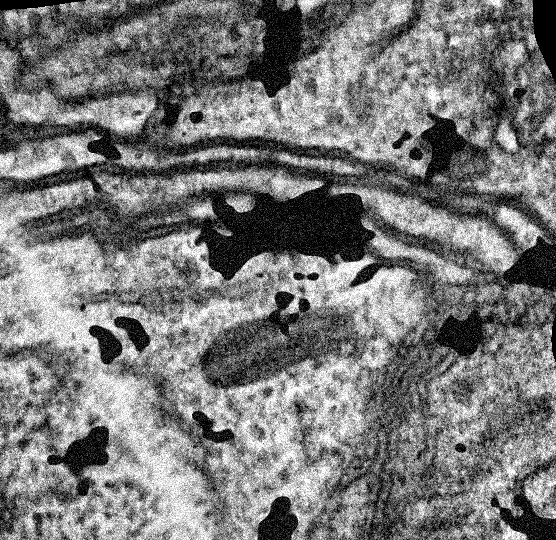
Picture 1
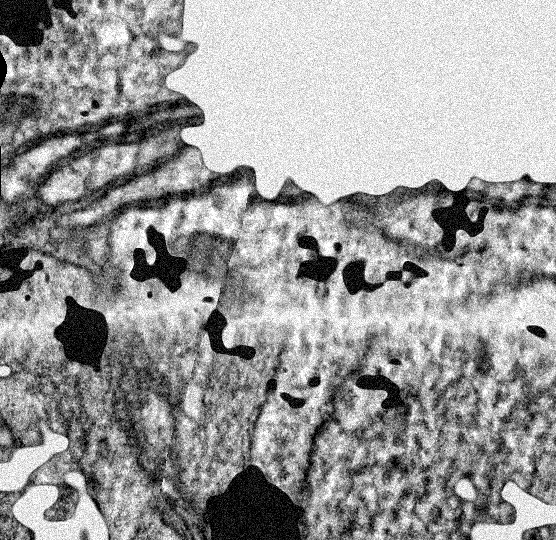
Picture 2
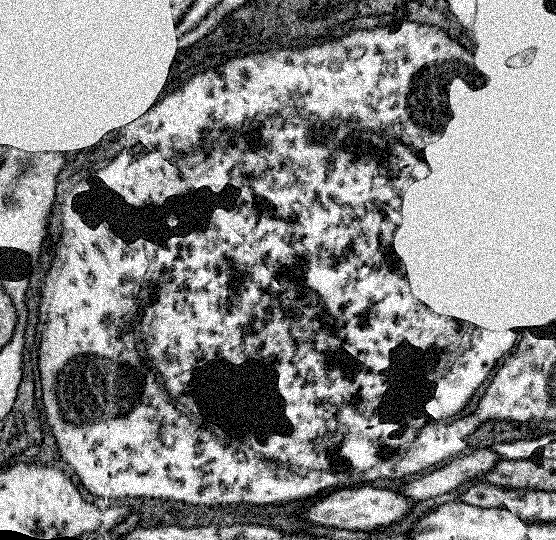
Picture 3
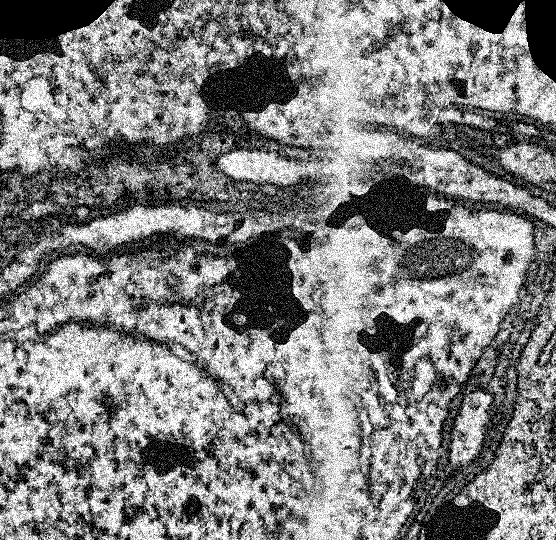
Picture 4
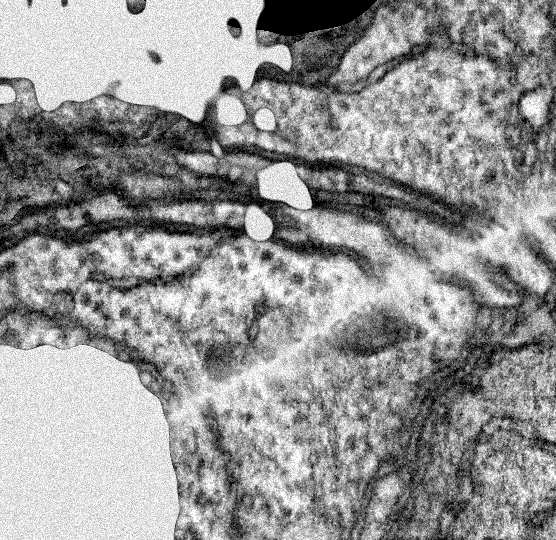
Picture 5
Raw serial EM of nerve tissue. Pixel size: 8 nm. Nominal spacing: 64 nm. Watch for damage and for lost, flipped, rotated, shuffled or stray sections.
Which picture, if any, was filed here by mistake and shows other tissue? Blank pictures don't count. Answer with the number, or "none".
3

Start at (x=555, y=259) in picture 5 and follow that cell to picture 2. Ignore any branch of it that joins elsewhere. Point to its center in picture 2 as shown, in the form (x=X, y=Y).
(x=12, y=185)

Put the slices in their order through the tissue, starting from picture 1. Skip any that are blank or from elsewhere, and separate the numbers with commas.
1, 5, 2, 4

